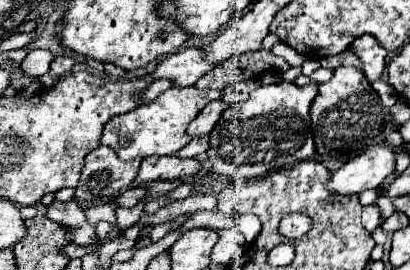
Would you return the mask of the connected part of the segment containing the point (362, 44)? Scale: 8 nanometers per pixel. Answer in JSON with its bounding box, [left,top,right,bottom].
[351,34,387,82]

